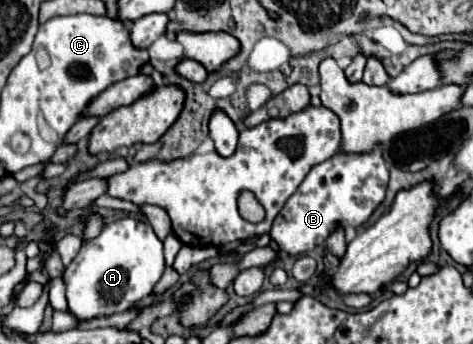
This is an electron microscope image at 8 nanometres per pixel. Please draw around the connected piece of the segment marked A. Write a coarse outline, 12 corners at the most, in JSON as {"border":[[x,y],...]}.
{"border":[[135,218],[107,224],[65,268],[69,310],[125,312],[151,294],[163,242]]}

